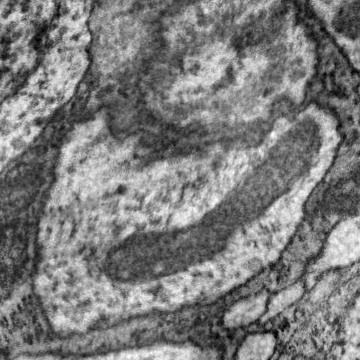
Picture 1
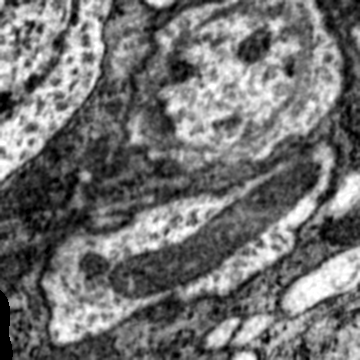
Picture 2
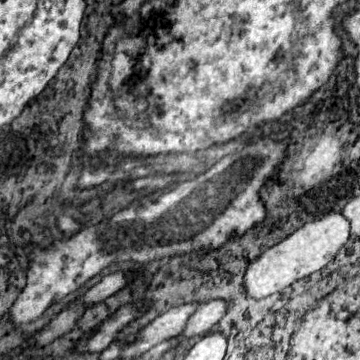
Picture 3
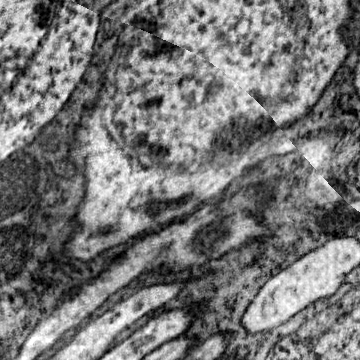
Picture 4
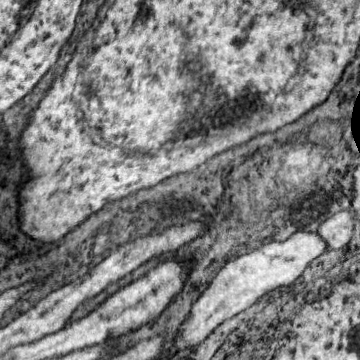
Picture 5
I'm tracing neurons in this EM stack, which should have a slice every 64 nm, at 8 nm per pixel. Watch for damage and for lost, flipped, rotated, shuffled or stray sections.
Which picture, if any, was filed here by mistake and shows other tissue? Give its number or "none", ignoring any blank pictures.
none

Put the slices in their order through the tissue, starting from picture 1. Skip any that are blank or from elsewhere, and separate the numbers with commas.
1, 2, 3, 4, 5

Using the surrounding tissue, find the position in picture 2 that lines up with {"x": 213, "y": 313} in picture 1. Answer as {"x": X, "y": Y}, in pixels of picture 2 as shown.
{"x": 203, "y": 328}

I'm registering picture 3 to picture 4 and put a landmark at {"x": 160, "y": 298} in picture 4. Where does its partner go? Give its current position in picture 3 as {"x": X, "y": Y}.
{"x": 141, "y": 275}

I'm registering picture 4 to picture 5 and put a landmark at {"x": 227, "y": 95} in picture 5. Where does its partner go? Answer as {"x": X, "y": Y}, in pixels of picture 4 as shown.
{"x": 255, "y": 123}

